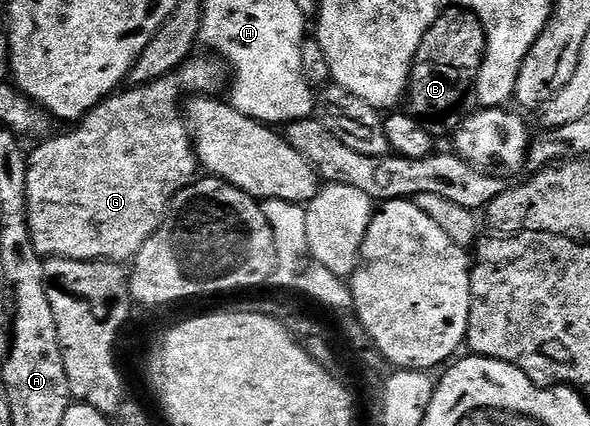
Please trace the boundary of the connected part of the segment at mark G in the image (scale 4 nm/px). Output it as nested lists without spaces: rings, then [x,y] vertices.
[[[193,56],[187,62],[183,62],[172,74],[167,74],[162,80],[154,80],[145,86],[133,86],[121,89],[119,92],[107,97],[95,106],[90,113],[69,134],[57,133],[46,142],[39,143],[29,153],[28,171],[26,172],[26,200],[28,201],[28,227],[32,243],[38,253],[45,259],[55,260],[57,258],[68,258],[71,262],[115,262],[117,264],[128,264],[135,259],[136,254],[150,240],[153,232],[164,223],[164,213],[174,200],[178,192],[197,181],[198,159],[196,150],[192,146],[192,139],[188,132],[188,124],[182,113],[182,103],[186,96],[216,96],[219,90],[226,86],[226,66],[219,57],[204,56],[199,58]]]

